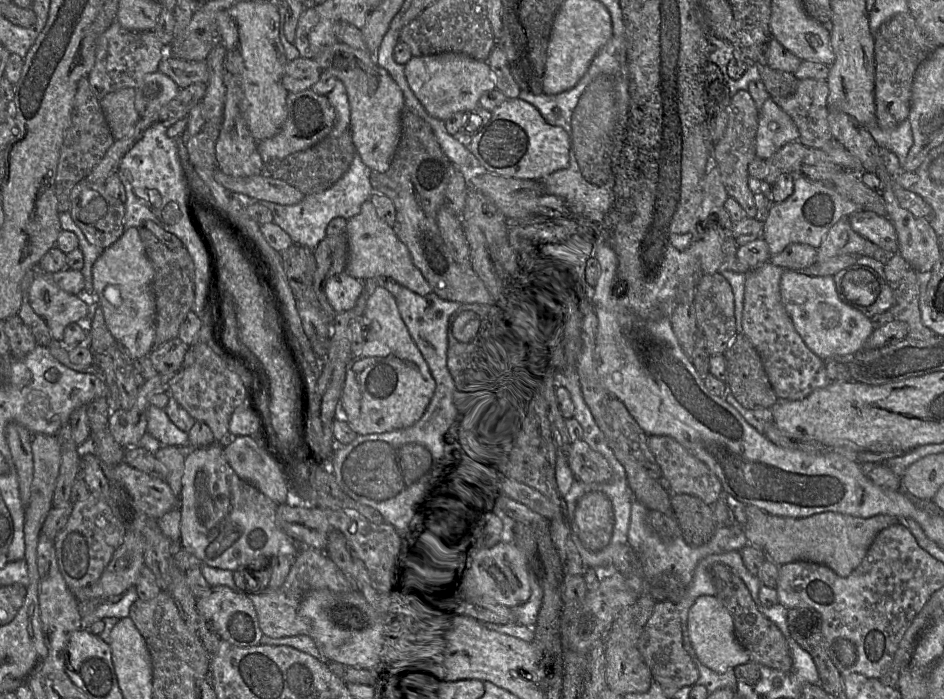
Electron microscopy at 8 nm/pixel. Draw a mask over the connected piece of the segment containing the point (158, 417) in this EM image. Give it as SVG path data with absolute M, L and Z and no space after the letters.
M154 405L147 410L147 431L137 446L155 453L162 446L188 446L188 434L179 429L165 413Z

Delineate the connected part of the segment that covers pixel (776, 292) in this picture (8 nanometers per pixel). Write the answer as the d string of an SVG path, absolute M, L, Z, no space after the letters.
M769 262L751 269L744 285L743 334L757 350L770 384L780 401L801 400L814 390L827 386L826 363L815 355L797 333L780 295L780 280L785 268Z

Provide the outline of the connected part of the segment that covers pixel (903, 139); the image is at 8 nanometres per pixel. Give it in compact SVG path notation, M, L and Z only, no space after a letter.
M906 119L890 130L881 129L875 120L868 122L865 127L881 149L886 149L897 156L903 168L908 152L913 145L910 121Z

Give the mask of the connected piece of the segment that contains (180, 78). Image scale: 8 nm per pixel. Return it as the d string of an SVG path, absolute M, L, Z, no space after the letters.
M165 56L158 70L170 77L180 89L196 83L207 83L209 80L208 65L204 61L187 61Z

